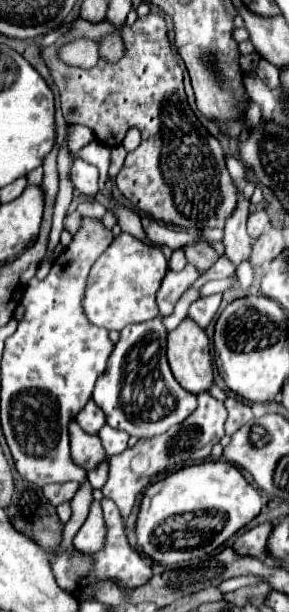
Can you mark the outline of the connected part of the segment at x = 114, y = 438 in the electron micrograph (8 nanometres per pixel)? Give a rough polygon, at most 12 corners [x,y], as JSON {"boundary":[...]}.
{"boundary":[[110,425],[100,429],[108,457],[126,451],[130,435]]}

